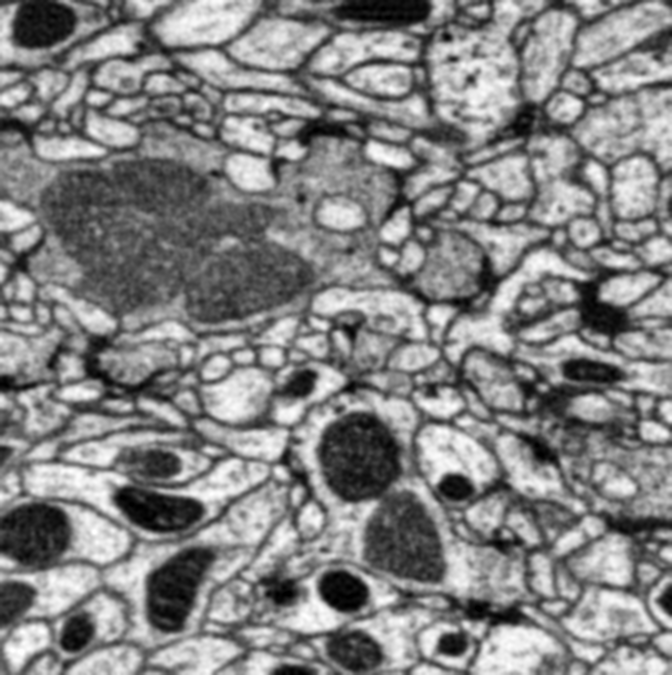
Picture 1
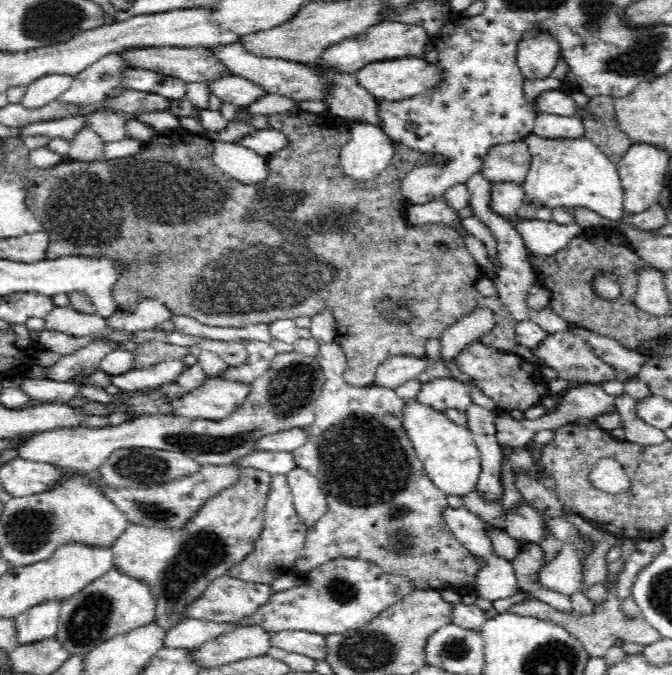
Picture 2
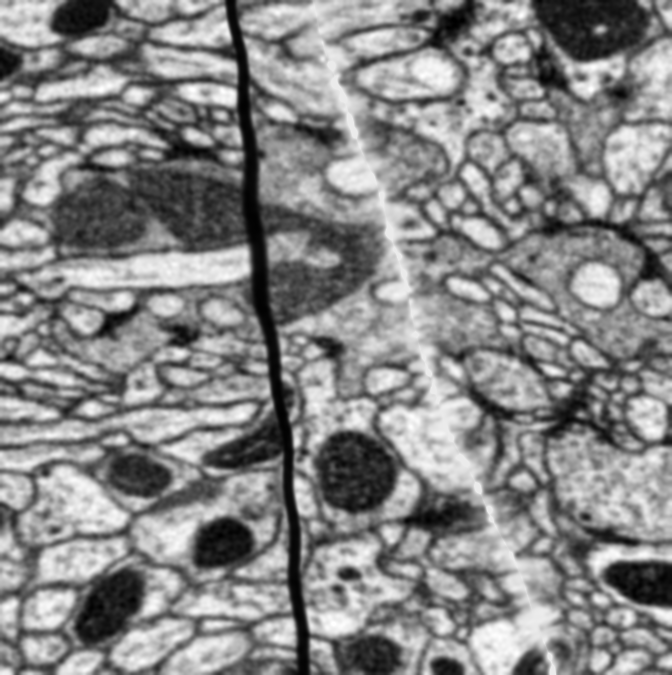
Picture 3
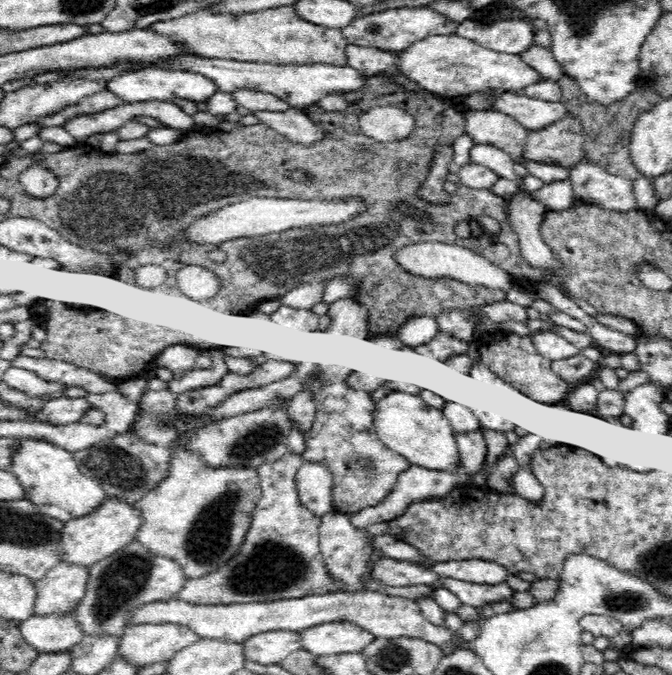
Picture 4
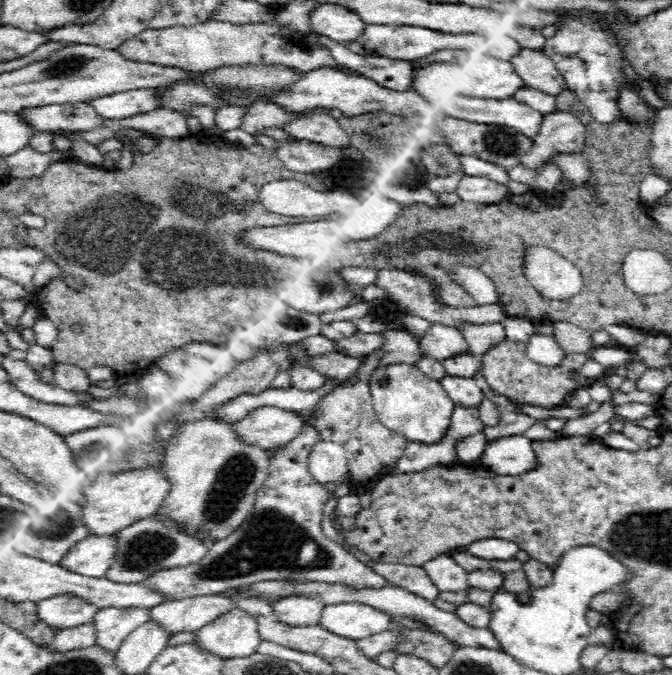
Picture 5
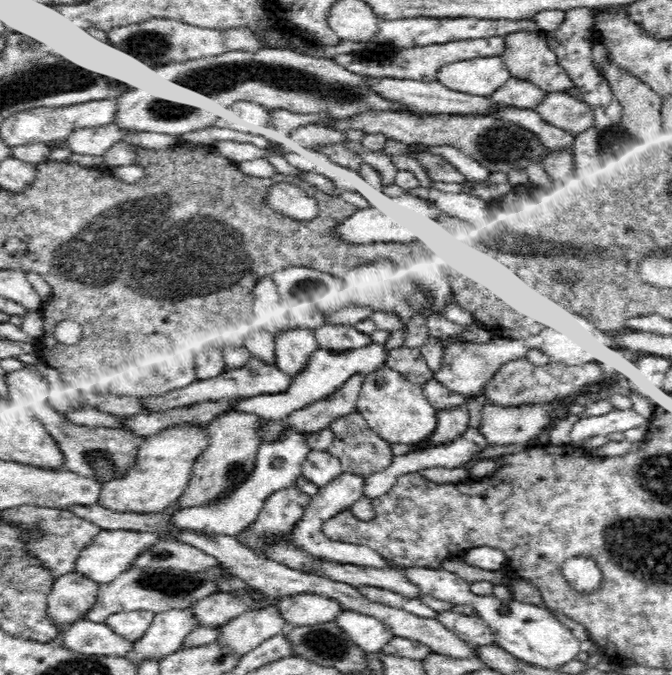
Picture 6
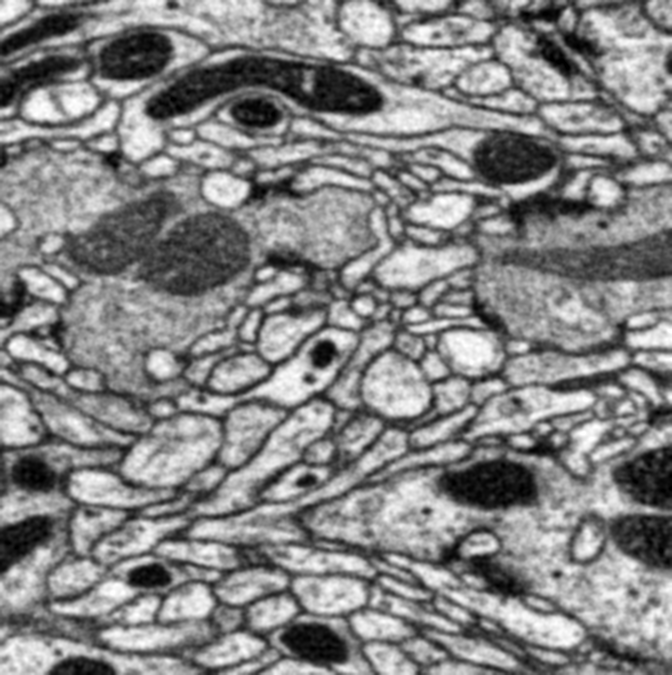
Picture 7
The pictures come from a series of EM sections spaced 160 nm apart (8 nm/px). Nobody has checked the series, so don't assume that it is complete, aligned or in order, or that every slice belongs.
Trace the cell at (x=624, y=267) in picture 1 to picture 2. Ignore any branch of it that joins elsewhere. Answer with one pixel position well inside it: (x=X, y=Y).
(x=653, y=296)

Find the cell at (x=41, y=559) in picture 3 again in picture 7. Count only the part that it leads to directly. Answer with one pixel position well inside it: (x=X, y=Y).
(x=178, y=447)

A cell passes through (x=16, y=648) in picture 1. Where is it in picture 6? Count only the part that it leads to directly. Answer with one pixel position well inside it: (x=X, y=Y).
(x=111, y=552)

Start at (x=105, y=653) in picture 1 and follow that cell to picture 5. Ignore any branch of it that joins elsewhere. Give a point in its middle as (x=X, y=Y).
(x=188, y=616)

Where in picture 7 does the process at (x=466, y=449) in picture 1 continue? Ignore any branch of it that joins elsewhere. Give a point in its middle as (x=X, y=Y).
(x=394, y=386)

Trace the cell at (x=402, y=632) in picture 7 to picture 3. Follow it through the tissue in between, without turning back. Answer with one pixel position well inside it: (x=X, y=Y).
(x=345, y=582)

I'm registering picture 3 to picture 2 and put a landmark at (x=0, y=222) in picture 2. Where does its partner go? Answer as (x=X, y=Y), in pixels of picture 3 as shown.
(x=5, y=222)

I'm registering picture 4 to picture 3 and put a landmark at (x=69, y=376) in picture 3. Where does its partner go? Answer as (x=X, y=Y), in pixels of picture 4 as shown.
(x=58, y=377)

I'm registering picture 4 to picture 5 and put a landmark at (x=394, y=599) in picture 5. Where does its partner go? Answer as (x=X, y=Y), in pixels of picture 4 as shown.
(x=386, y=616)

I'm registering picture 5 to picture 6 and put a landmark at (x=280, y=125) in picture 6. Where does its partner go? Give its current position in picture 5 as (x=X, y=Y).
(x=281, y=129)

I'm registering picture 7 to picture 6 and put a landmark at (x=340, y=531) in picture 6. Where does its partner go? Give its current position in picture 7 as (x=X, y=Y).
(x=339, y=525)

